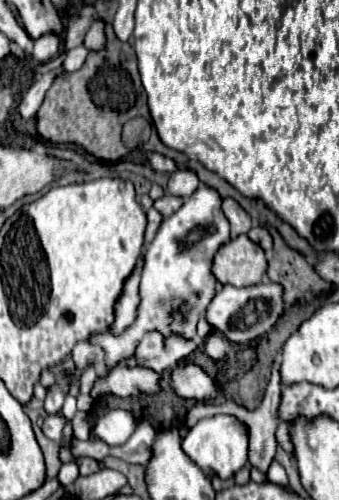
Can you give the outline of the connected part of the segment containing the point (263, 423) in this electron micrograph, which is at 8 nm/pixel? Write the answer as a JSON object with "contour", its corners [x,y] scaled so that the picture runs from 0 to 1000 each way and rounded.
{"contour":[[[826,728],[808,732],[802,756],[791,764],[785,788],[773,796],[773,808],[755,820],[726,820],[714,812],[684,812],[684,828],[702,832],[732,848],[737,860],[737,904],[732,920],[761,940],[785,944],[808,904],[814,904],[814,860],[832,848],[832,836],[820,828],[832,800],[832,756],[826,756]]]}

